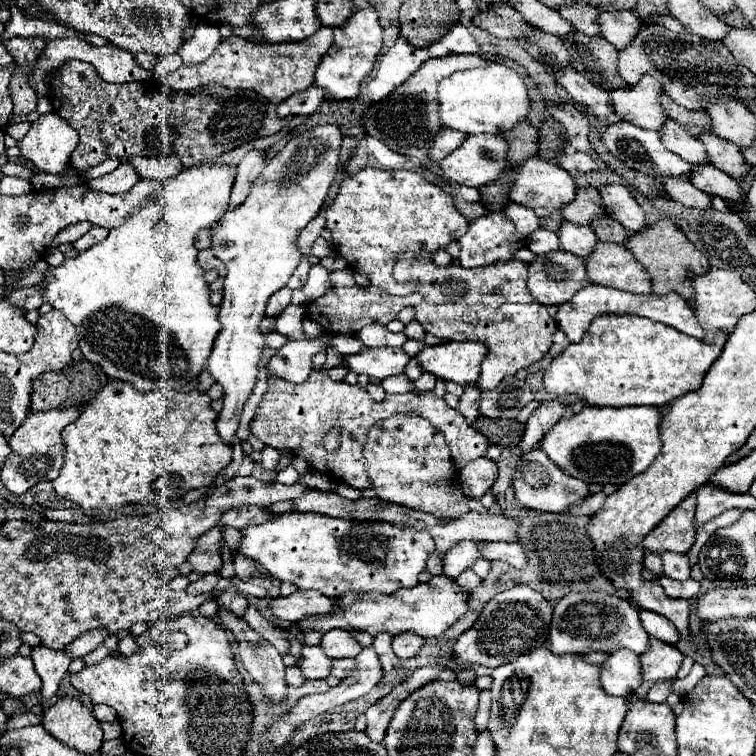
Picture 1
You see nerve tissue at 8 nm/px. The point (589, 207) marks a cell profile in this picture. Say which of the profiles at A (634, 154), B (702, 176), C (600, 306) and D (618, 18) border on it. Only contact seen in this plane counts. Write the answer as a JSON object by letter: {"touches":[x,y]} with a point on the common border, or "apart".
{"A":"apart","B":"apart","C":"apart","D":"apart"}

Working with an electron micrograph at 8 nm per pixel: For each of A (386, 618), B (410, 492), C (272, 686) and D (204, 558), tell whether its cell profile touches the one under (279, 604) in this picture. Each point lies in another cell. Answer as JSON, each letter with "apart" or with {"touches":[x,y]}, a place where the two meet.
{"A":{"touches":[320,614]},"B":"apart","C":"apart","D":"apart"}

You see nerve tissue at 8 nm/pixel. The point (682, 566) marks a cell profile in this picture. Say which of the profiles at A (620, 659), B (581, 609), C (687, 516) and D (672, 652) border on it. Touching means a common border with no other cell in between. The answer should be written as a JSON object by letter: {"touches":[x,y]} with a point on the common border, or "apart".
{"A":"apart","B":"apart","C":{"touches":[672,551]},"D":"apart"}

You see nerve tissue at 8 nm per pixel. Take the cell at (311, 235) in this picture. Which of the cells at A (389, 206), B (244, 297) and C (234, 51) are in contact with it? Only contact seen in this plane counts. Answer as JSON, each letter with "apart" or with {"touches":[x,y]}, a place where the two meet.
{"A":{"touches":[324,217]},"B":{"touches":[303,229]},"C":"apart"}

